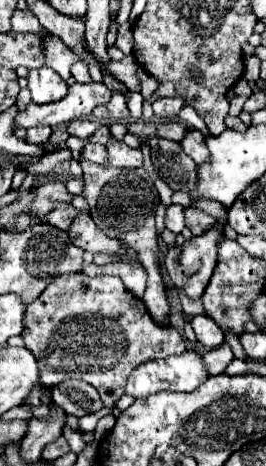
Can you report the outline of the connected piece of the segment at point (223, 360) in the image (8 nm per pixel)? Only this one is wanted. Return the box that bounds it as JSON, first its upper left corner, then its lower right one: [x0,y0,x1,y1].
[202,343,234,375]

